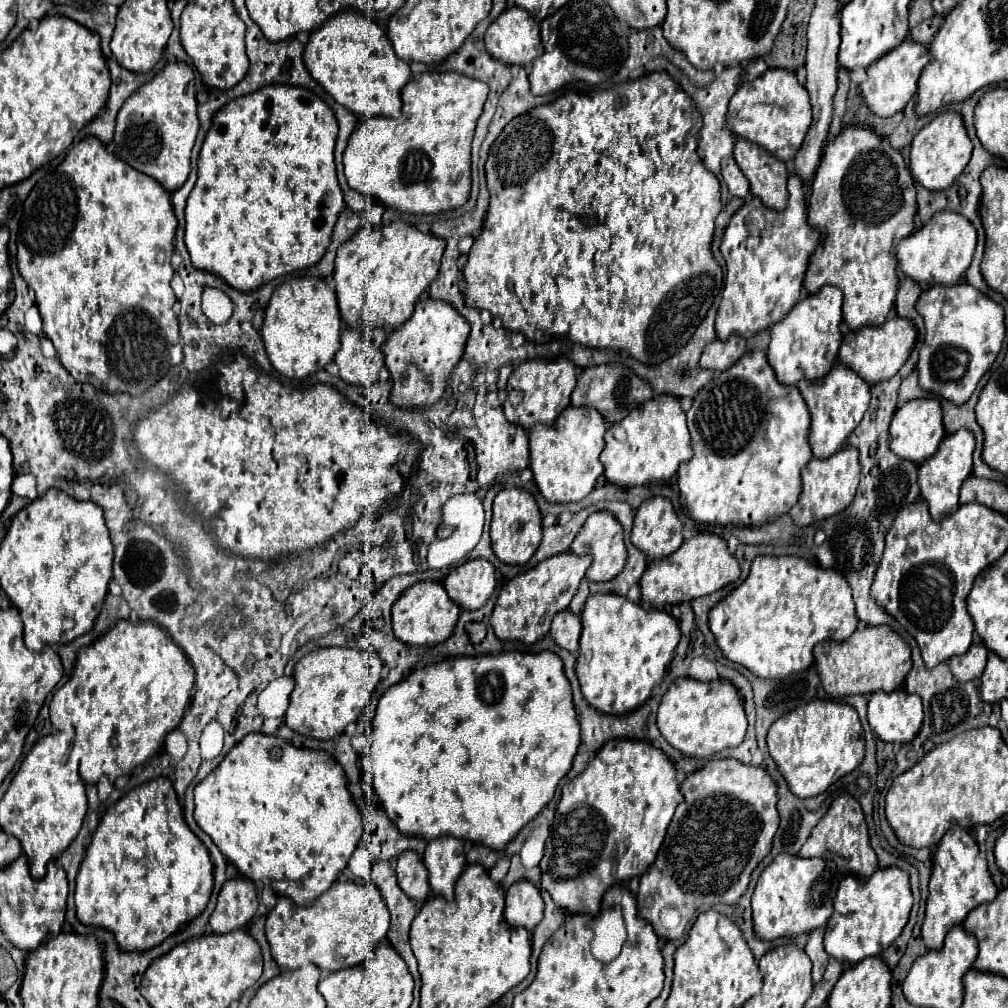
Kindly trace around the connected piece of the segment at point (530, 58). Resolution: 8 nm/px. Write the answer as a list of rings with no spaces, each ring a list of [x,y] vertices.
[[[521,7],[505,9],[485,33],[485,49],[493,59],[529,67],[539,55],[543,45],[539,37],[539,23]]]

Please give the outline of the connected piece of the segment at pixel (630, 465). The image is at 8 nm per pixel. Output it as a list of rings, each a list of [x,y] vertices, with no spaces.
[[[659,395],[629,411],[625,419],[613,423],[605,433],[605,449],[601,463],[605,465],[605,477],[621,487],[645,485],[651,481],[669,479],[679,463],[691,455],[691,437],[685,423],[685,411],[673,395]]]

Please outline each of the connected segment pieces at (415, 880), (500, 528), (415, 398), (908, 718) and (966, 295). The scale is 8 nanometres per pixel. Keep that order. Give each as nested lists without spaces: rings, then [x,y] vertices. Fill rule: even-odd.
[[[403,851],[397,857],[397,881],[399,887],[409,895],[413,901],[425,901],[429,895],[429,883],[427,883],[427,871],[423,865],[423,859],[413,851]]]
[[[503,489],[493,501],[493,521],[491,521],[491,547],[499,561],[509,565],[527,563],[541,543],[541,513],[535,497],[525,489]]]
[[[439,299],[417,301],[411,319],[405,321],[395,331],[391,331],[389,343],[385,343],[385,365],[387,365],[391,379],[393,379],[393,395],[391,395],[393,403],[397,403],[397,405],[429,405],[429,403],[435,403],[445,389],[447,375],[453,371],[455,363],[459,363],[459,359],[463,355],[467,337],[469,337],[469,323],[453,305],[449,305],[447,301],[439,301]]]
[[[903,687],[895,691],[875,691],[869,697],[867,719],[877,737],[887,743],[911,741],[923,721],[921,697],[907,693]]]
[[[955,283],[953,287],[927,287],[921,293],[921,299],[917,301],[917,311],[923,315],[925,329],[927,329],[925,343],[919,351],[919,363],[917,363],[919,387],[949,399],[951,403],[961,405],[973,395],[979,379],[987,373],[987,369],[999,355],[1003,337],[1005,337],[1003,309],[1001,305],[991,301],[987,295],[983,295],[975,287],[969,287],[969,283]]]

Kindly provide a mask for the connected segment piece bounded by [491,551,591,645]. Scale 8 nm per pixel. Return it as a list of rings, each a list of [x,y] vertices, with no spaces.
[[[571,551],[557,553],[505,583],[505,587],[499,591],[495,609],[491,613],[491,627],[495,635],[499,639],[521,641],[527,645],[541,639],[549,631],[553,615],[569,607],[571,599],[579,589],[579,583],[585,579],[585,571],[589,569],[589,565],[589,555],[575,555]]]

